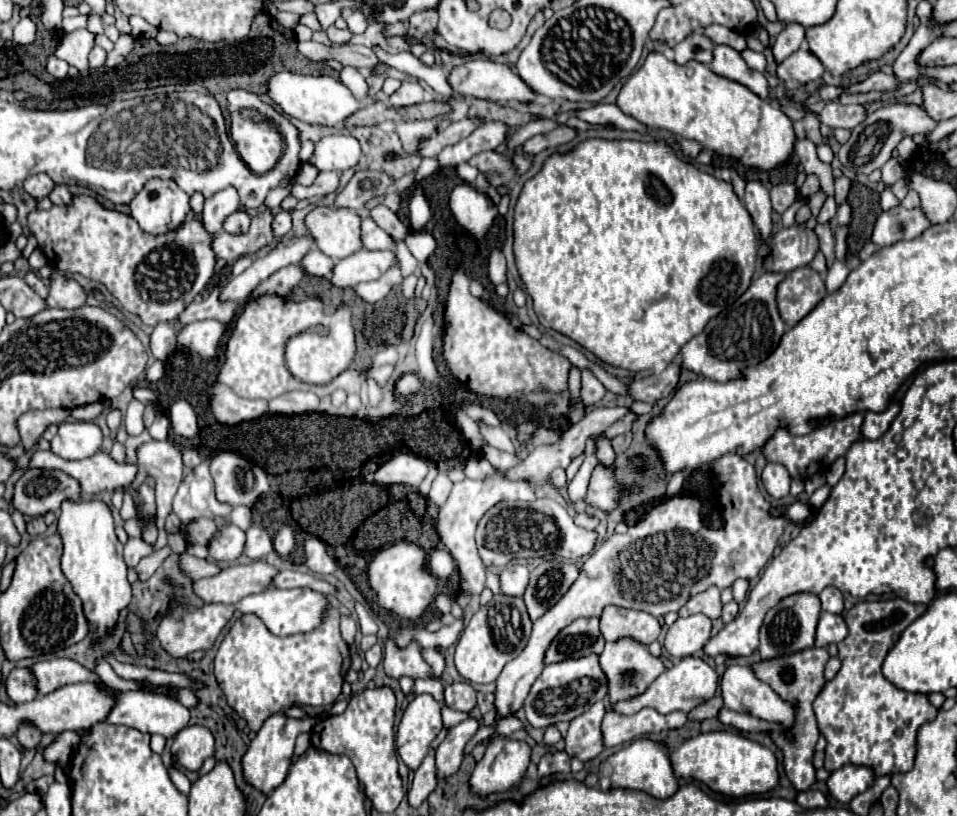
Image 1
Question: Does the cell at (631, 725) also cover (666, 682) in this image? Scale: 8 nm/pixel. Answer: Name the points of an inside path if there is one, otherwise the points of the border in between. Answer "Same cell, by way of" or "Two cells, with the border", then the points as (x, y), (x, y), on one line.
Two cells, with the border (608, 710), (623, 715), (634, 715), (642, 710), (642, 708), (650, 707), (655, 708), (662, 714), (669, 714), (678, 710), (687, 713)

